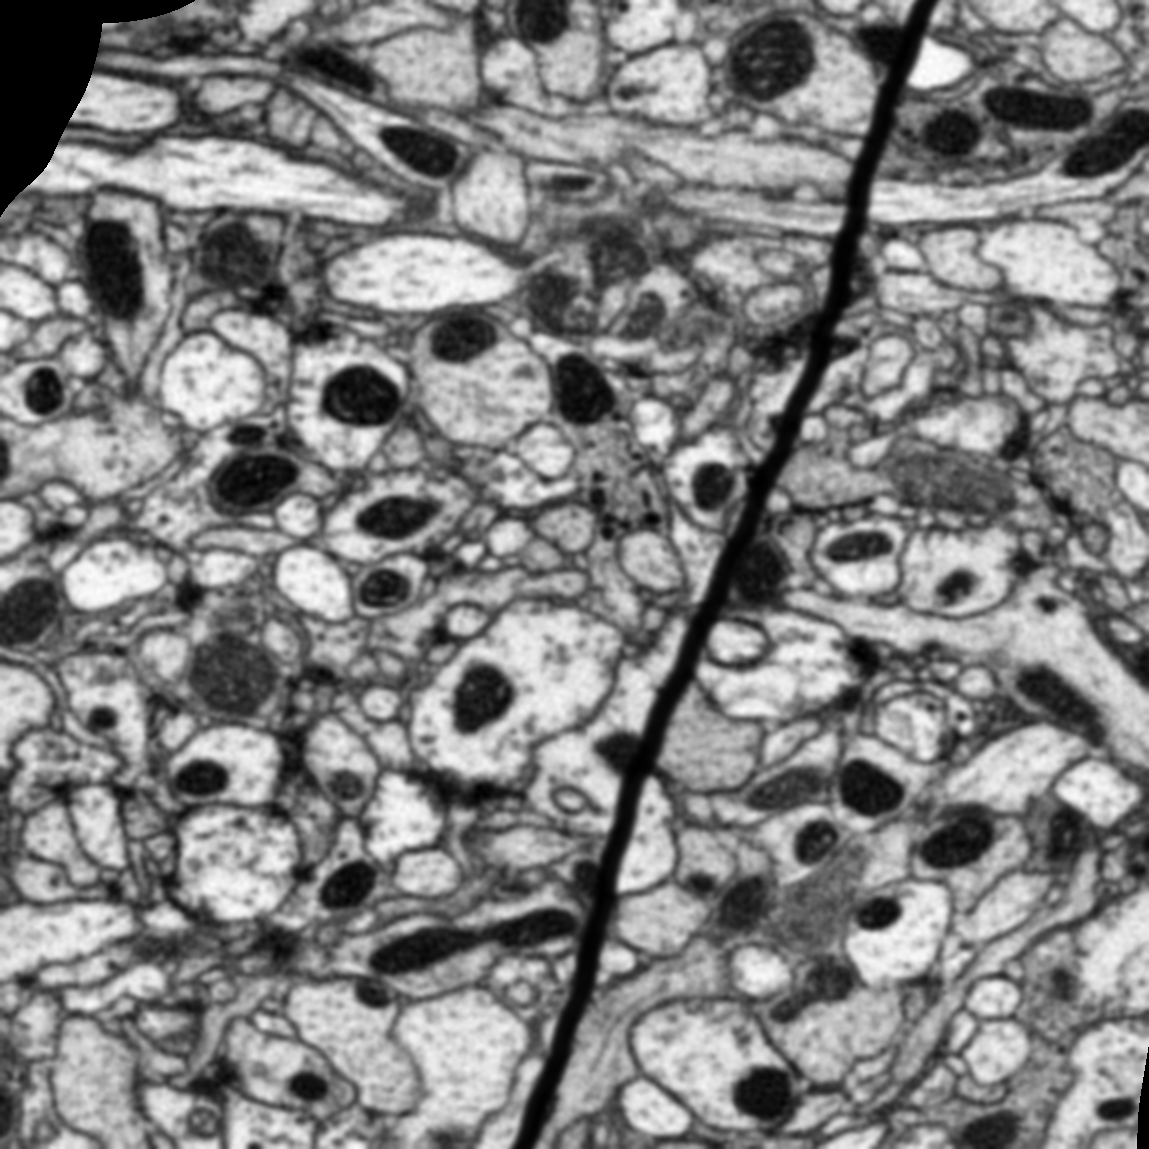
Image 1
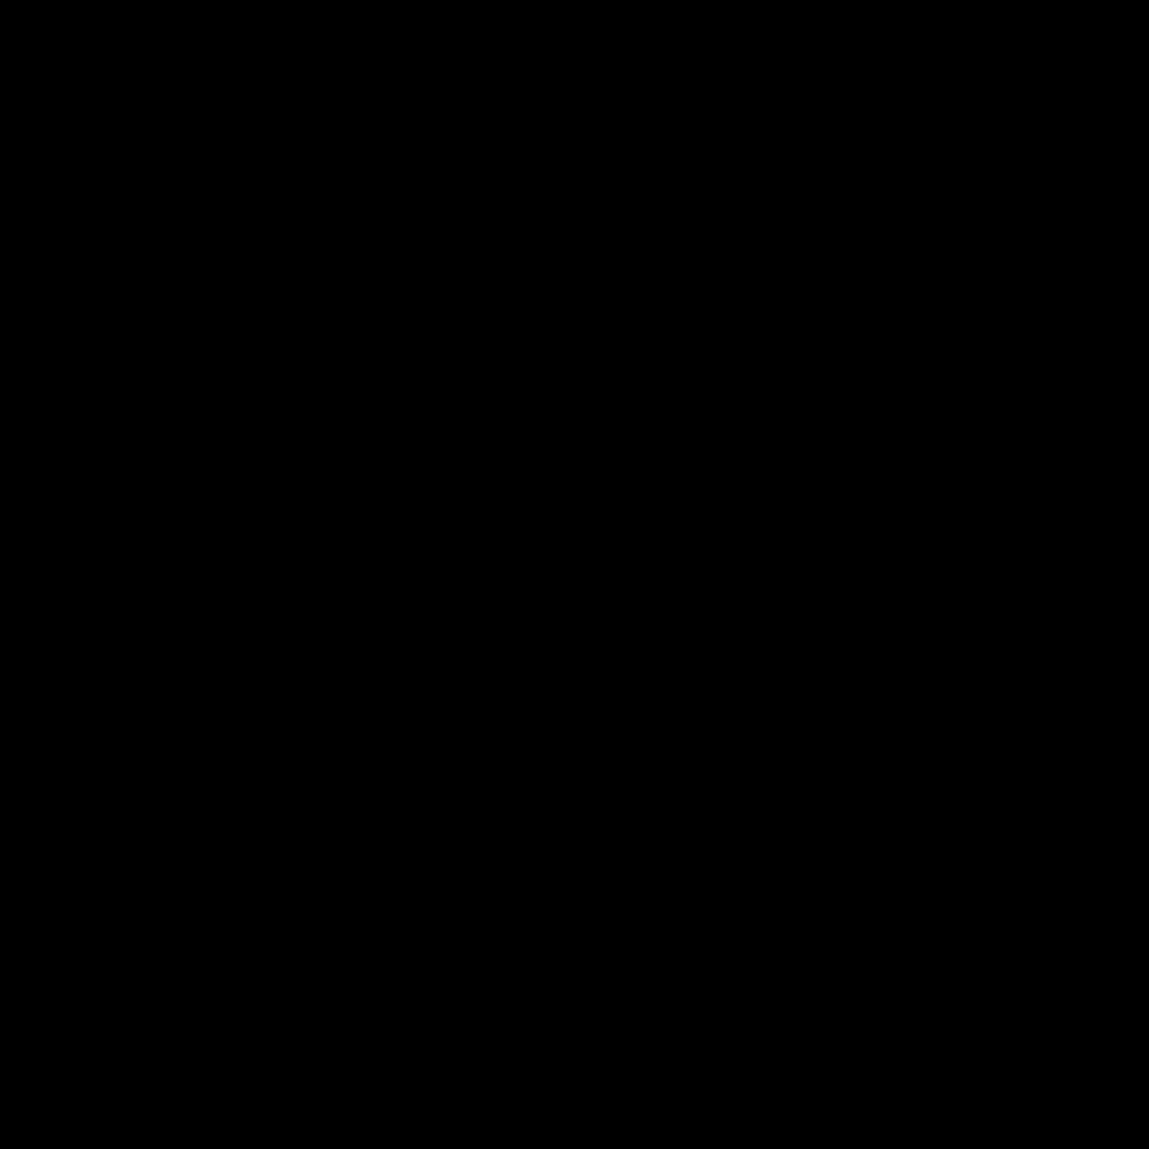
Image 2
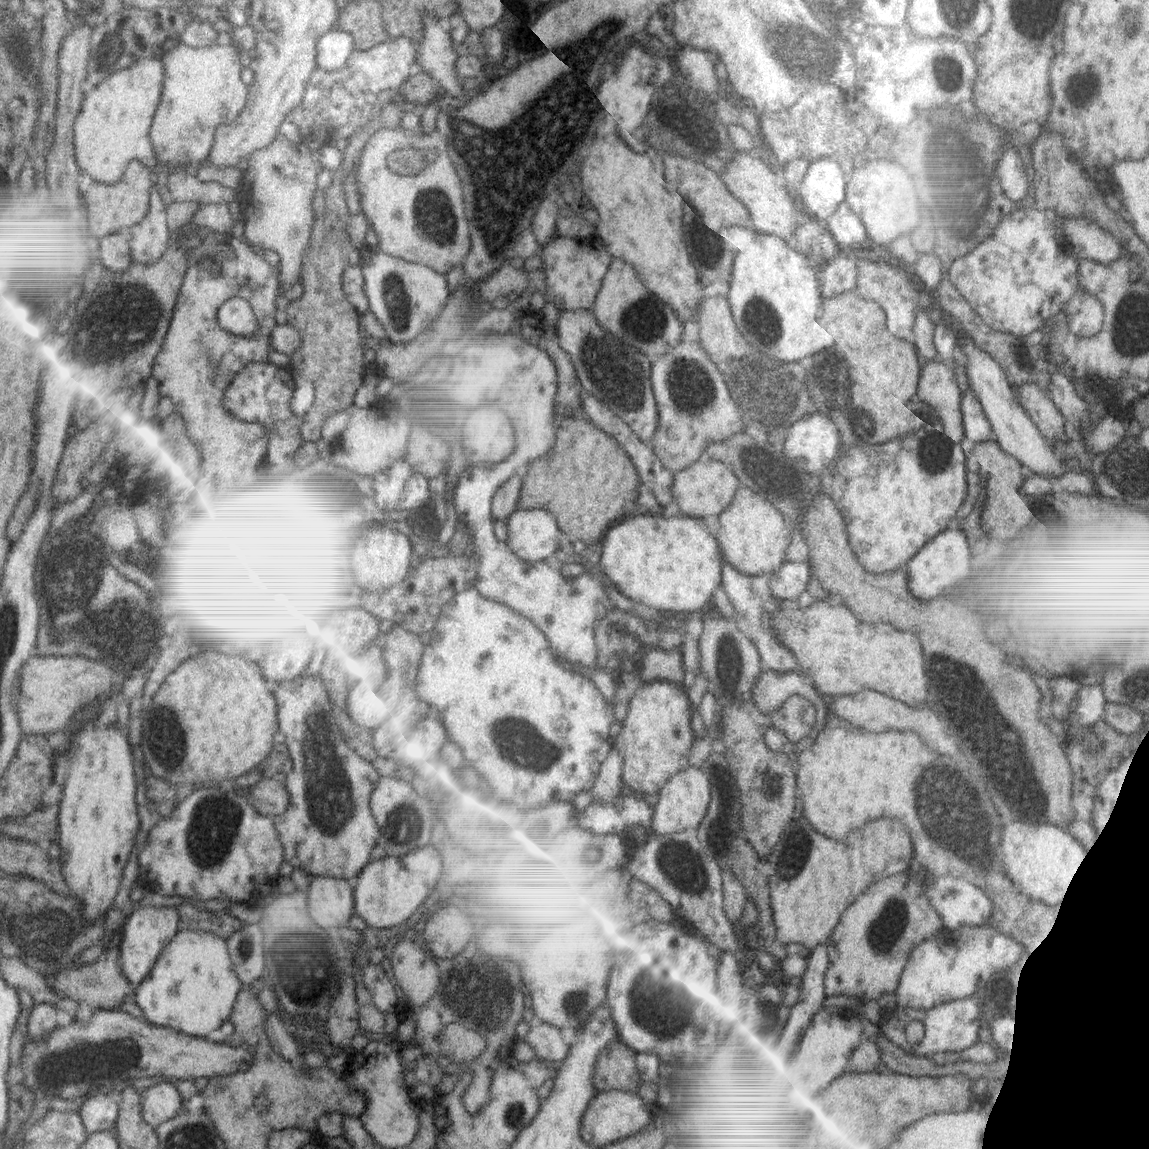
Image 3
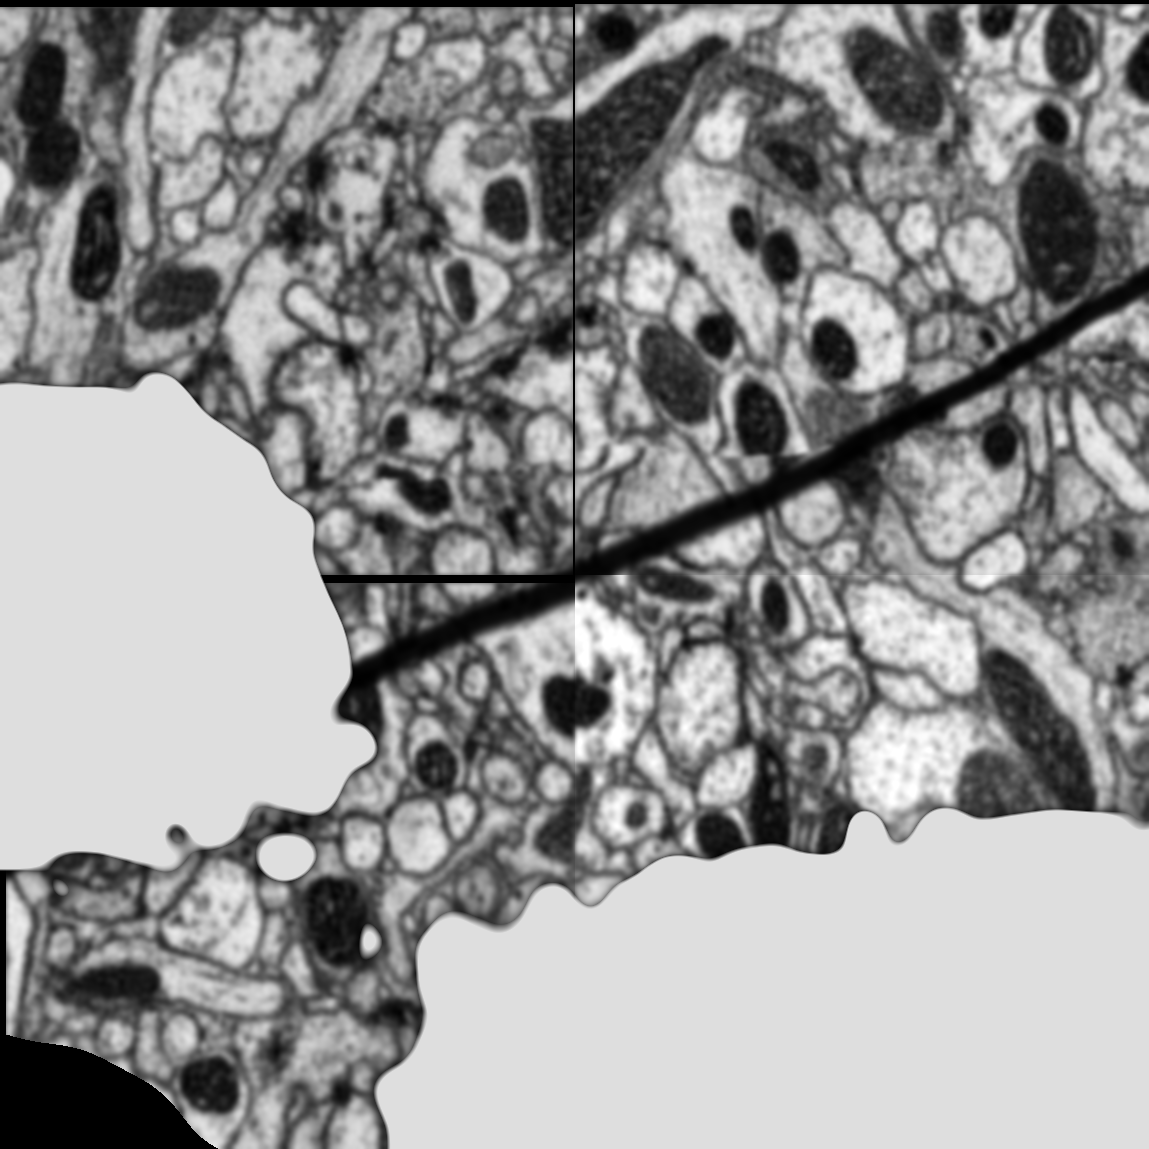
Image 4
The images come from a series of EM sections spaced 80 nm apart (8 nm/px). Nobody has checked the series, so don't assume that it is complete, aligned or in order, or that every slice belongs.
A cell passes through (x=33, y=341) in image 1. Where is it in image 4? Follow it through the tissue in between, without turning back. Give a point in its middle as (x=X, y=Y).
(x=148, y=1055)

